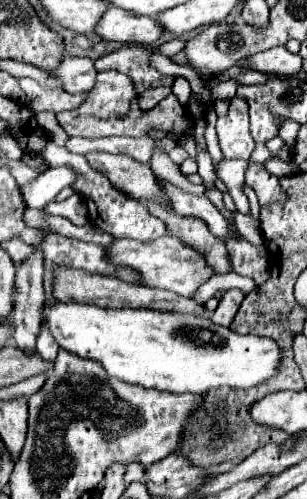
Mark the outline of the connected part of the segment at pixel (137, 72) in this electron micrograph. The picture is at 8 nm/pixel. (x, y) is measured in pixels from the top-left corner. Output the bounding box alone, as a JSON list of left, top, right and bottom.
[95,46,173,94]

